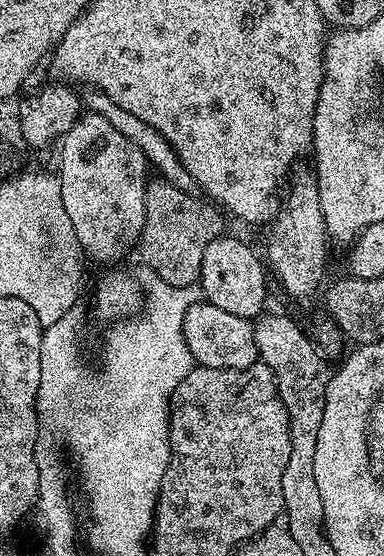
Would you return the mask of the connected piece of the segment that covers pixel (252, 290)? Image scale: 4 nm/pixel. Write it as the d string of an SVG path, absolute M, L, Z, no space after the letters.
M214 238L209 248L205 248L205 256L201 256L201 272L197 285L202 297L217 308L230 312L232 316L252 320L258 318L266 307L263 305L267 302L267 278L269 282L264 259L260 255L259 258L255 255L254 248L239 238Z

